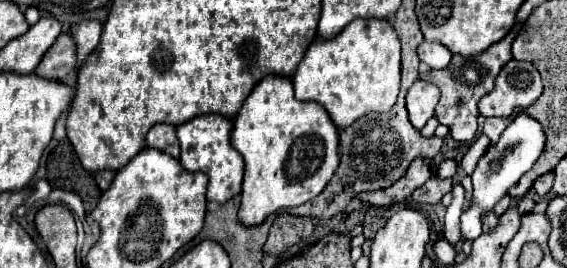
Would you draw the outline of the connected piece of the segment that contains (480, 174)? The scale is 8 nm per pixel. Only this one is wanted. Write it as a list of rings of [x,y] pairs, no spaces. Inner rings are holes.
[[[518,114],[514,122],[502,132],[500,140],[496,146],[488,148],[488,154],[480,160],[478,168],[472,172],[472,184],[474,184],[474,200],[472,206],[462,214],[462,238],[464,240],[476,240],[482,234],[482,214],[492,210],[494,204],[508,194],[508,188],[512,188],[524,172],[532,168],[532,164],[538,160],[542,154],[546,136],[540,128],[540,124],[526,114]]]

